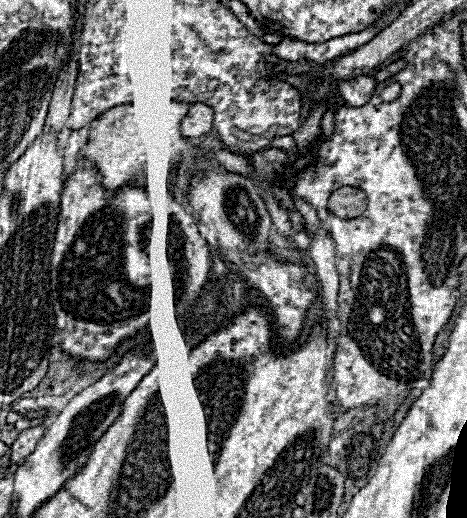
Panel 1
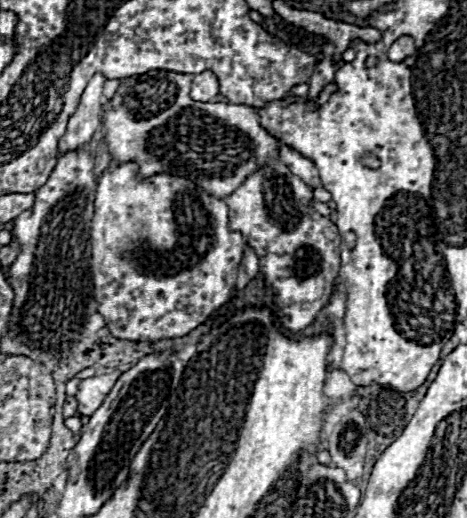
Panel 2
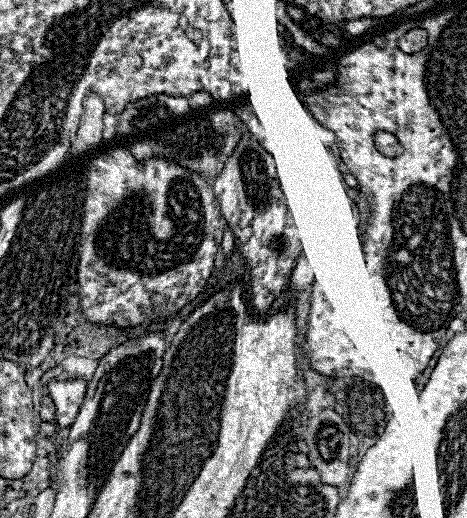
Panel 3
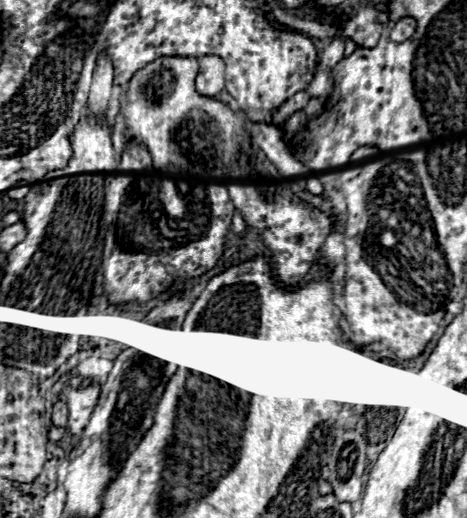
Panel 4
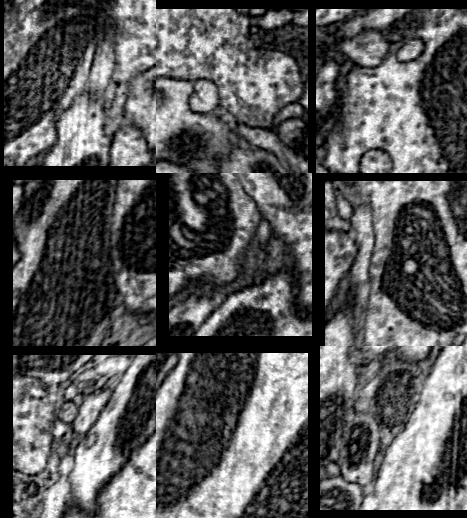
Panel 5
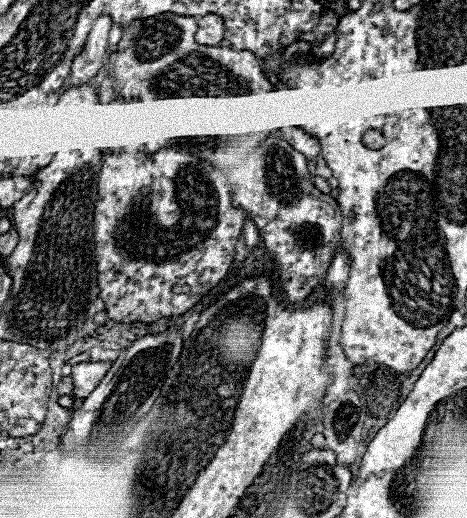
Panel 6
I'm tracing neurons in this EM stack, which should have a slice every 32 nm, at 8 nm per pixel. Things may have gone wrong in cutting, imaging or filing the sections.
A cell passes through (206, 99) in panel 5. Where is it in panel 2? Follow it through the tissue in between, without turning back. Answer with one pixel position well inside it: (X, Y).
(205, 87)

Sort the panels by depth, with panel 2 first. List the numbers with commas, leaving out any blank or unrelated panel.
2, 6, 3, 4, 5, 1

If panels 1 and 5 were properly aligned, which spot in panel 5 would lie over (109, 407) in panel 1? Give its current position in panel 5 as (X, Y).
(161, 357)

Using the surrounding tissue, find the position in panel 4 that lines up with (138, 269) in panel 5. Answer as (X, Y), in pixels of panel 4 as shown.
(126, 252)

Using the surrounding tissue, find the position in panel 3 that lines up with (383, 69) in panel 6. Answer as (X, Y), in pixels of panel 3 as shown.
(394, 108)

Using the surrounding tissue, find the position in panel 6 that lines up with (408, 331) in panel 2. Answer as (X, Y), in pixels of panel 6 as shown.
(406, 314)

